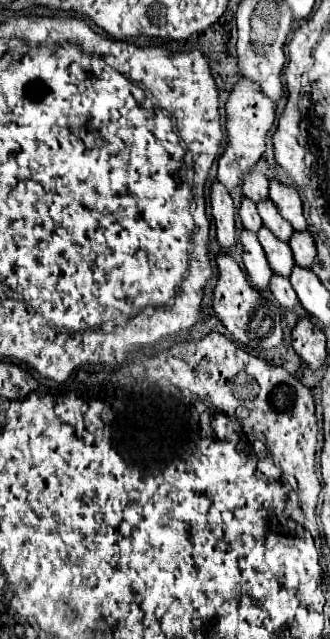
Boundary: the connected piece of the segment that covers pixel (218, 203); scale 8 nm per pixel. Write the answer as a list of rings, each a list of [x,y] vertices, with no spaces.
[[[214,179],[210,189],[210,201],[212,201],[212,215],[216,221],[216,235],[224,249],[234,247],[236,243],[236,231],[234,231],[234,203],[228,193],[228,189]]]

